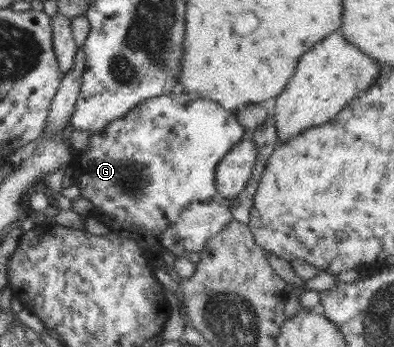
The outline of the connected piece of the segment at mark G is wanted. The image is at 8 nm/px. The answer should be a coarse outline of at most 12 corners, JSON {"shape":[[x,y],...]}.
{"shape":[[181,91],[72,131],[80,197],[156,263],[234,221],[215,169],[247,136]]}

